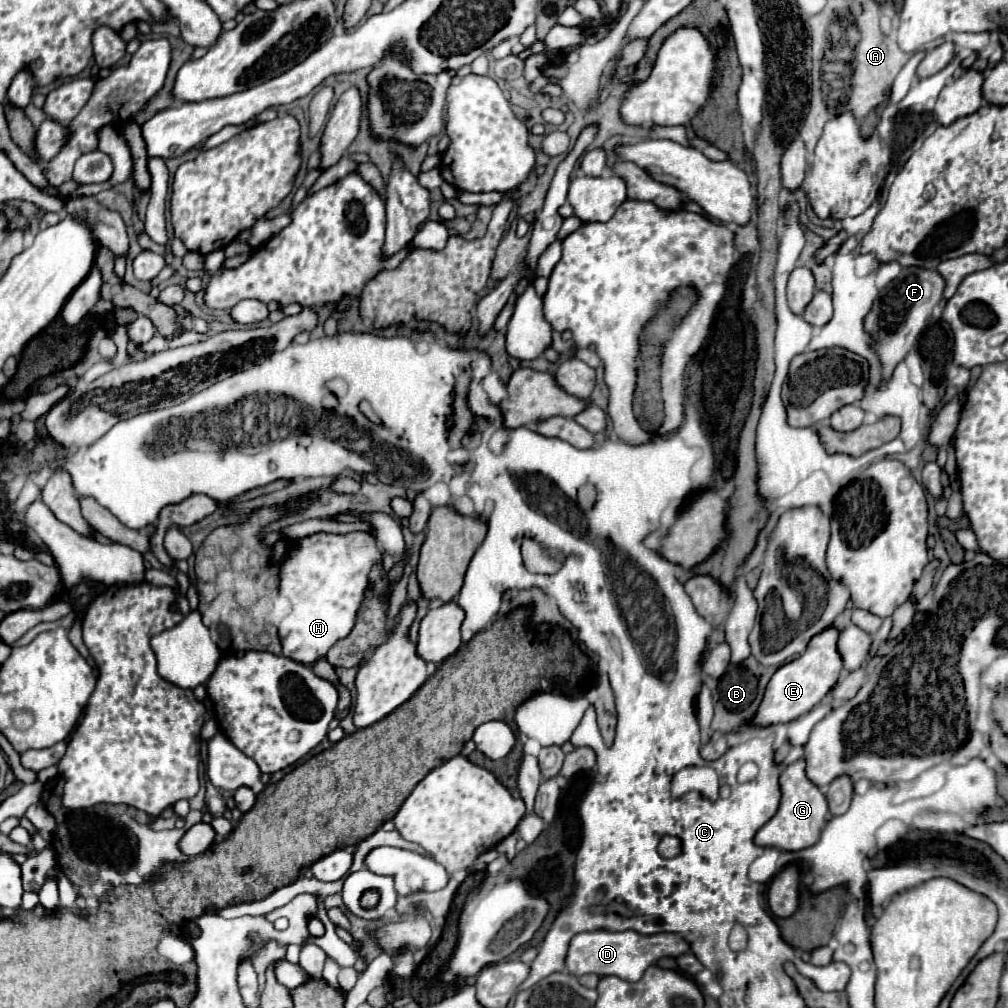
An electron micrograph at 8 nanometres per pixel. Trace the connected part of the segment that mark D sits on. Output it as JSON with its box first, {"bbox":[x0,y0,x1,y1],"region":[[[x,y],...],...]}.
{"bbox":[566,931,688,981],"region":[[[586,931],[572,937],[566,957],[566,969],[572,975],[596,973],[600,977],[616,975],[624,981],[638,981],[646,967],[656,963],[660,957],[678,957],[688,949],[688,943],[674,933],[640,935],[636,931]]]}

